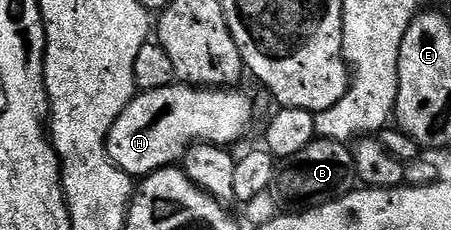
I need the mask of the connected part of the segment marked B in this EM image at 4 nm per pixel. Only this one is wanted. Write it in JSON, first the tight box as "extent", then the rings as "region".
{"extent":[270,137,357,213],"region":[[[317,137],[312,143],[305,145],[301,153],[293,153],[293,157],[284,159],[278,164],[270,192],[288,212],[298,213],[311,207],[334,203],[341,196],[356,190],[356,187],[357,176],[351,147],[337,139]]]}

